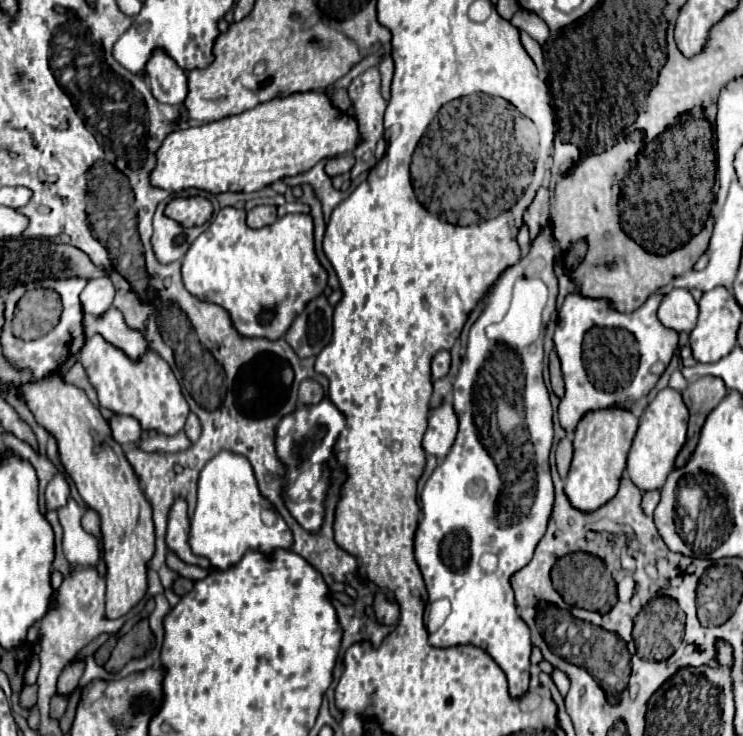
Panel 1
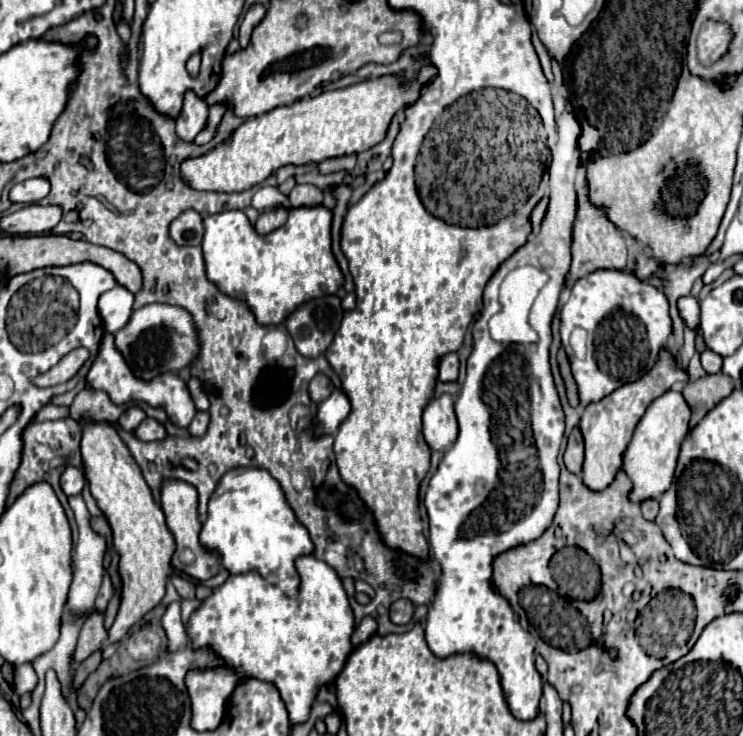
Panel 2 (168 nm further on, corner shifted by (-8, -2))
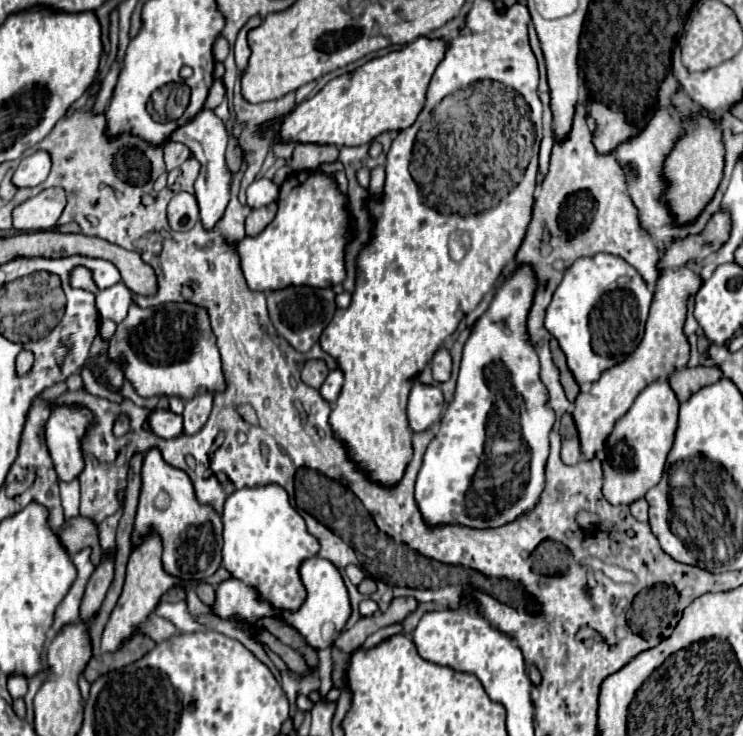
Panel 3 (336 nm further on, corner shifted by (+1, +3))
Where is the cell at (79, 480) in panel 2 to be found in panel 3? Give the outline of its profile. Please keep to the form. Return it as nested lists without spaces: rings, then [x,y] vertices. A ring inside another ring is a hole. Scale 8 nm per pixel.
[[[70,403],[70,405],[54,405],[50,409],[50,417],[44,425],[44,441],[46,441],[48,453],[54,461],[54,469],[58,473],[60,481],[72,481],[82,473],[82,469],[84,469],[82,439],[86,437],[86,431],[92,427],[92,423],[94,423],[92,411],[84,405]]]

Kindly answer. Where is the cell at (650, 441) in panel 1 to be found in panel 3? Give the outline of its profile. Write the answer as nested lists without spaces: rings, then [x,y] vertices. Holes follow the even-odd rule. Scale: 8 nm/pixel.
[[[654,381],[646,389],[640,391],[640,395],[634,399],[632,407],[622,415],[612,433],[608,435],[608,459],[602,459],[602,469],[604,469],[604,487],[602,493],[612,505],[630,505],[636,499],[642,499],[648,489],[652,489],[660,479],[662,479],[668,451],[674,443],[674,433],[678,427],[678,399],[670,385],[666,381]]]

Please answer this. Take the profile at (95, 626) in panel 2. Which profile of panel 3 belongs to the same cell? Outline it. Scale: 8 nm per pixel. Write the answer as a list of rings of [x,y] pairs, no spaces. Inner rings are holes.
[[[114,549],[96,567],[96,571],[92,573],[92,577],[86,585],[86,593],[84,593],[84,599],[82,599],[82,605],[80,605],[82,621],[90,621],[90,617],[94,617],[98,613],[112,579],[114,579]]]

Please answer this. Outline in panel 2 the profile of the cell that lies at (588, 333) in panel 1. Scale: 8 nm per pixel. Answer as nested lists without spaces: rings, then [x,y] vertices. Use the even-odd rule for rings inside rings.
[[[595,270],[579,278],[569,300],[561,308],[561,340],[579,386],[581,408],[589,402],[599,402],[623,384],[645,376],[657,364],[659,352],[667,350],[671,334],[669,302],[655,286],[643,284],[635,276],[619,270]],[[577,326],[585,328],[589,334],[585,360],[577,360],[569,346],[569,336]]]

